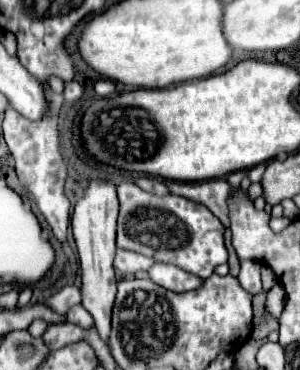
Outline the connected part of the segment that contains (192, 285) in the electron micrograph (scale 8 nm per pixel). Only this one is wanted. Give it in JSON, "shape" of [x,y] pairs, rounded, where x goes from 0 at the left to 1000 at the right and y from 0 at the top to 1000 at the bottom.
{"shape":[[[510,714],[497,724],[497,751],[517,768],[530,768],[550,784],[570,784],[570,789],[650,784],[677,762],[670,751],[650,751],[643,741],[623,741],[617,730],[597,730],[583,719],[557,719],[557,714]]]}

